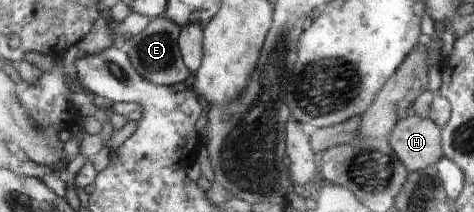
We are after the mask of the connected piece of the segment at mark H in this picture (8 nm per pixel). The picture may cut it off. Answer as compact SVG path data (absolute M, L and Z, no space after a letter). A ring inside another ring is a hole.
M414 113L395 125L388 142L410 173L428 168L444 156L441 127Z

